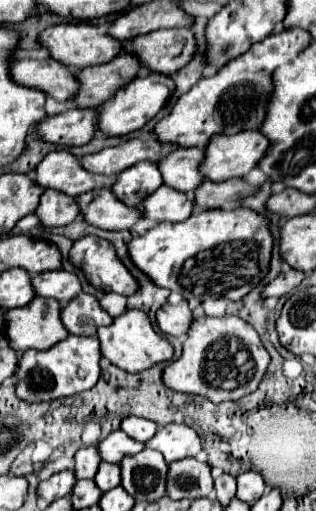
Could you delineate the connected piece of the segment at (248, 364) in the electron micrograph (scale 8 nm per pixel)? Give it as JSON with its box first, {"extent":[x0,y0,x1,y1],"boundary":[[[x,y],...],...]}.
{"extent":[161,317,269,403],"boundary":[[[199,317],[191,323],[187,331],[181,357],[163,369],[161,379],[169,389],[201,395],[213,403],[237,401],[259,387],[269,361],[269,353],[265,351],[257,331],[243,319]]]}

